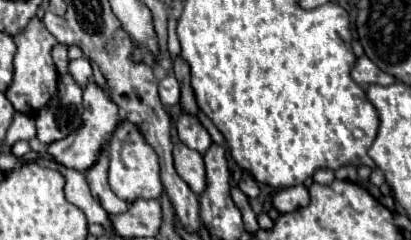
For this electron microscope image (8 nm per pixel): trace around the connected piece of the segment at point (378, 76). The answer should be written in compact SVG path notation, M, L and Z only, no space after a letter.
M359 57L353 71L351 71L351 77L355 83L367 87L367 85L391 85L395 81L395 77L387 75L385 71L381 71L369 57Z

